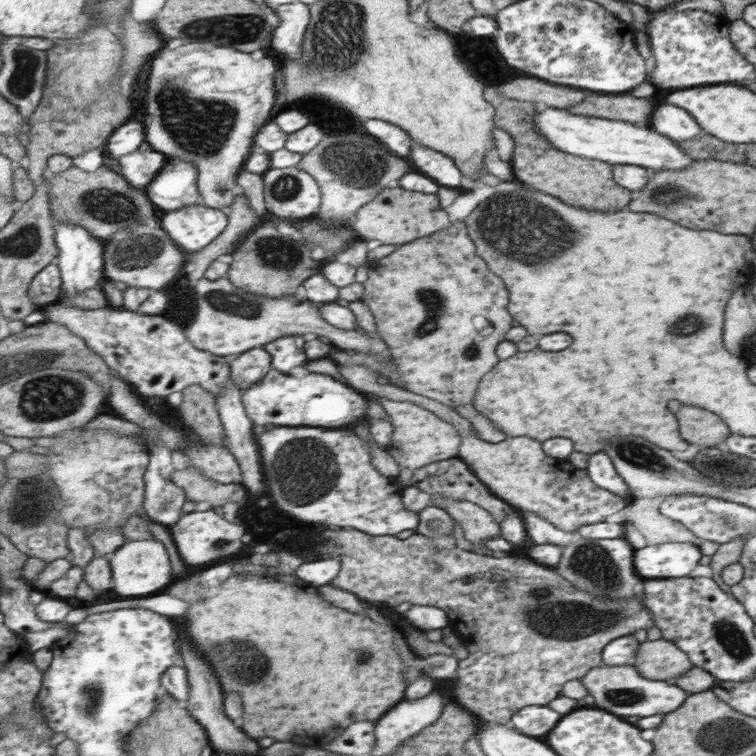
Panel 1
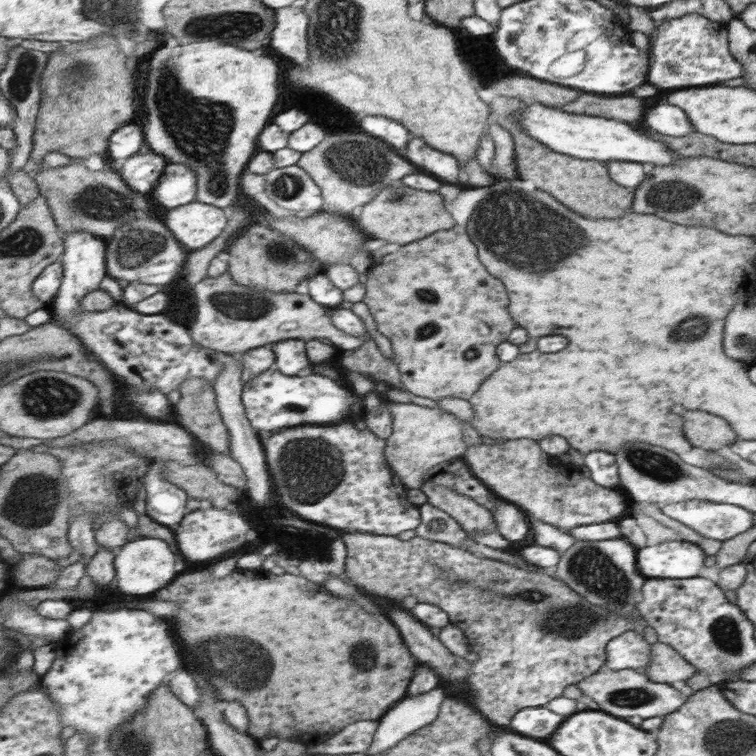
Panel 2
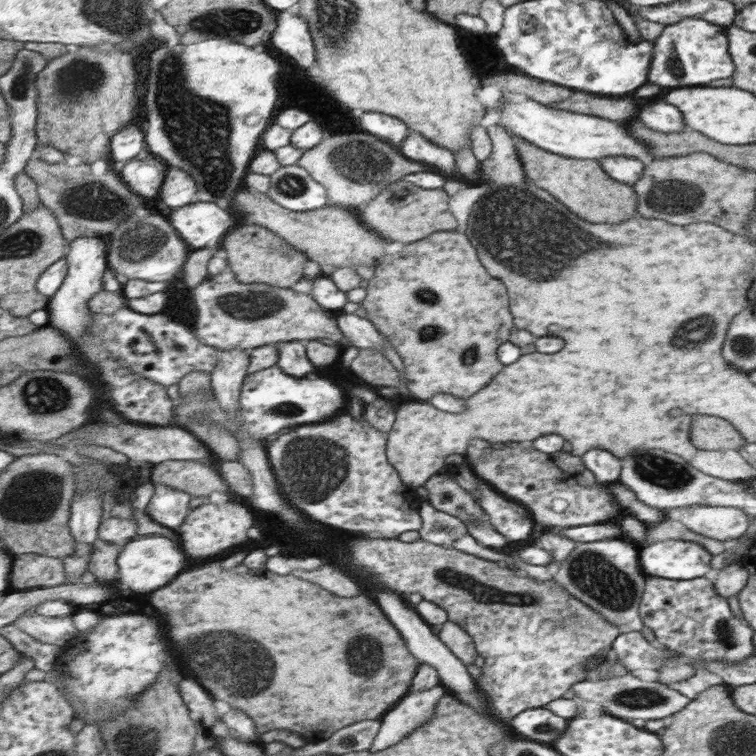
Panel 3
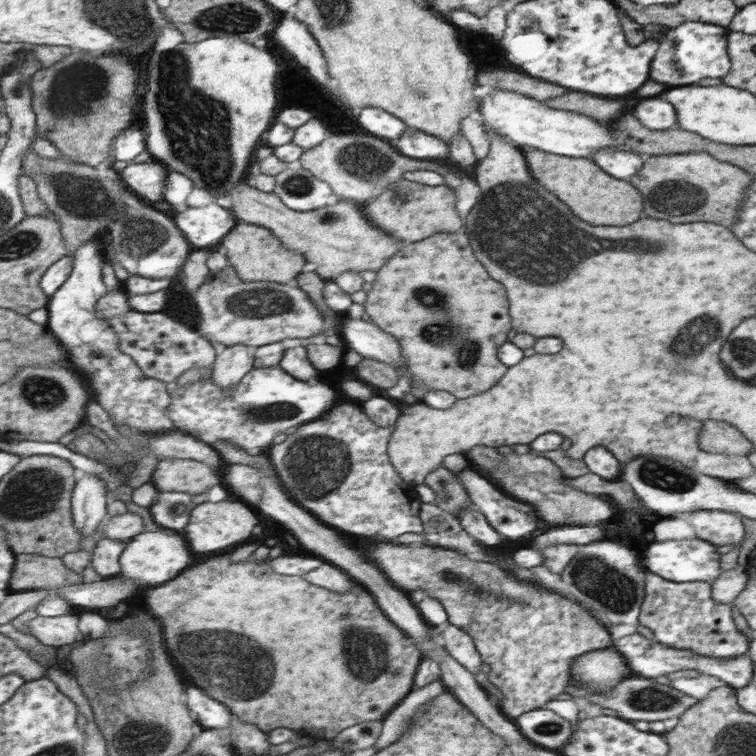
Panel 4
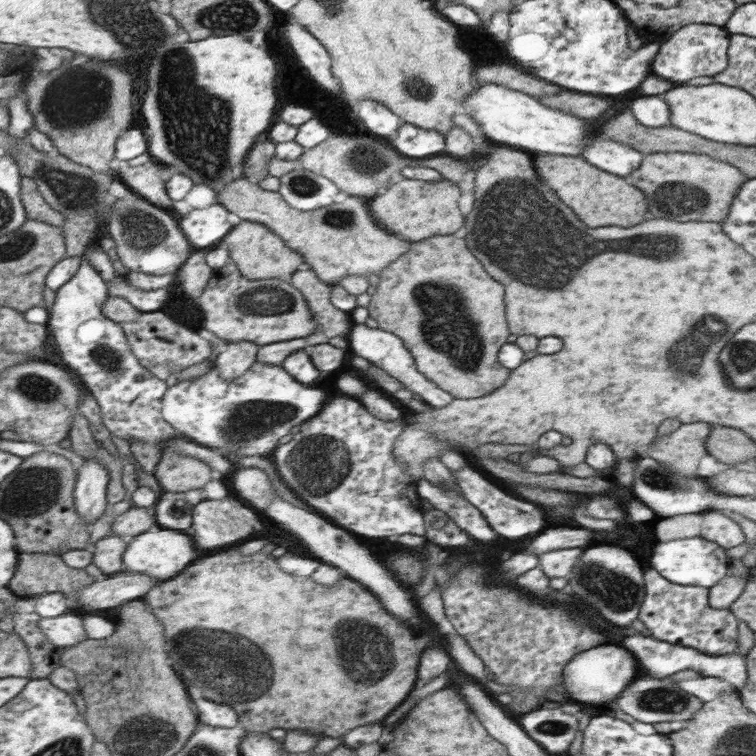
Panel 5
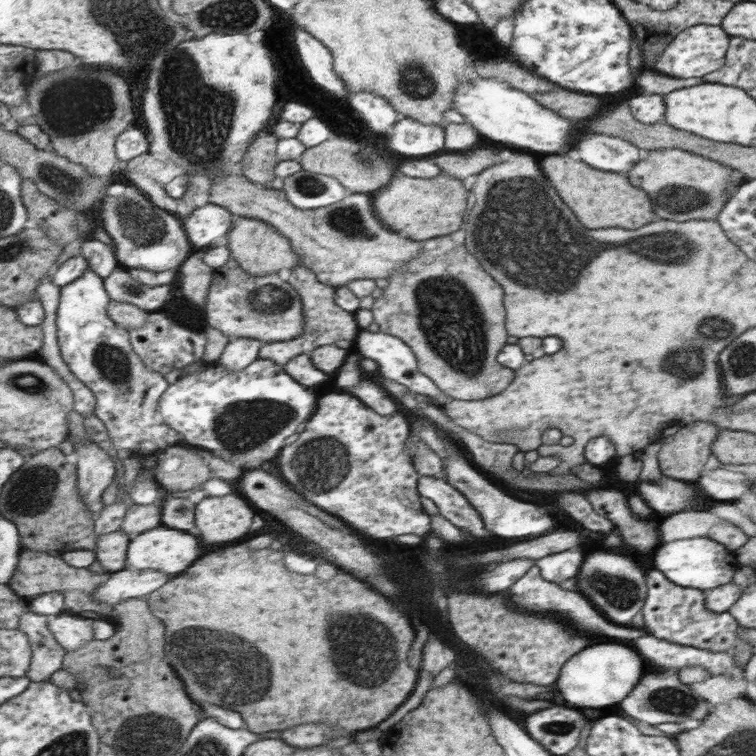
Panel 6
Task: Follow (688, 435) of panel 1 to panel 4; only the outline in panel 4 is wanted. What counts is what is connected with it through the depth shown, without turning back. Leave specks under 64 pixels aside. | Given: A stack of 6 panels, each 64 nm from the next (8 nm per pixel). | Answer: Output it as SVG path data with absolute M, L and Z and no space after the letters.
M710 419L702 421L698 446L706 452L739 454L744 458L755 448L752 442L735 426L728 424L728 421Z

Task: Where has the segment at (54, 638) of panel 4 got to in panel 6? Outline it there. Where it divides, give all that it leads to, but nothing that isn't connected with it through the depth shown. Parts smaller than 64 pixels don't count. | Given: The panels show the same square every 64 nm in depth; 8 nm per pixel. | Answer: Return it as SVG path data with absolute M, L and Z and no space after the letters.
M67 613L50 618L50 630L68 651L82 649L96 639L94 622L88 618L78 618L77 614Z

